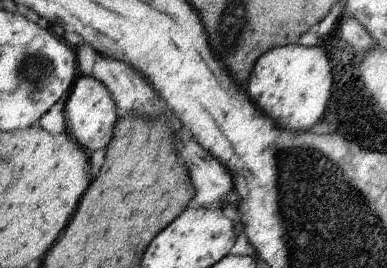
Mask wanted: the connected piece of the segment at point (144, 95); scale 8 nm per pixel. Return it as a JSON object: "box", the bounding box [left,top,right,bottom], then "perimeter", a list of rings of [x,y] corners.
{"box":[92,55,164,119],"perimeter":[[[96,55],[92,74],[109,88],[117,103],[117,119],[124,119],[126,114],[142,113],[156,117],[164,109],[164,101],[150,87],[150,83],[128,63],[116,61],[104,55]]]}

